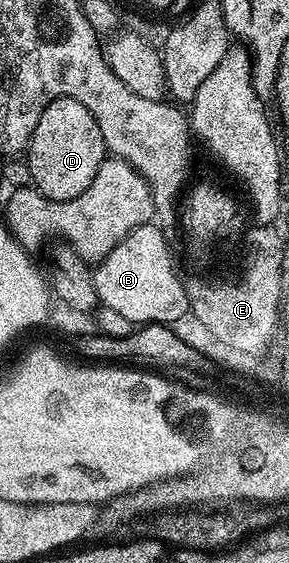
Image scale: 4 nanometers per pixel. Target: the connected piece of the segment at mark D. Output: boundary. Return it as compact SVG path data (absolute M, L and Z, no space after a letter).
M56 99L43 109L35 133L31 133L27 148L27 162L32 186L43 197L58 203L71 201L95 181L99 165L107 158L103 133L95 117L79 101Z

